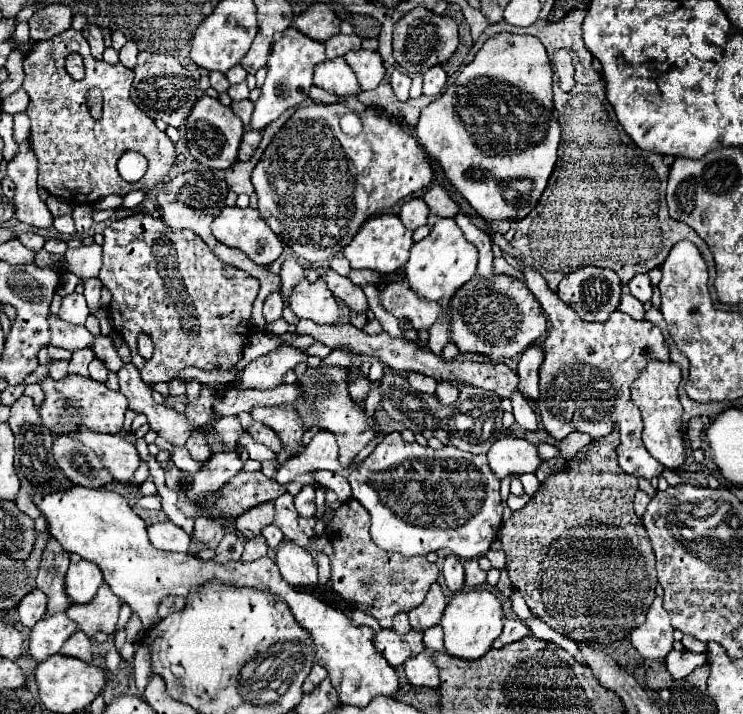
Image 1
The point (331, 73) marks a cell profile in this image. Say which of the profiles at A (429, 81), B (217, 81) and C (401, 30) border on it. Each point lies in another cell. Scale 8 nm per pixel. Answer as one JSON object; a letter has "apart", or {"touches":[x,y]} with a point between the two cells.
{"A":"apart","B":"apart","C":"apart"}

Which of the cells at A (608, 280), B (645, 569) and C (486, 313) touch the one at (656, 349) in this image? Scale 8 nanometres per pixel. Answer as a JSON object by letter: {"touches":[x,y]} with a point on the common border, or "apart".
{"A":{"touches":[580,316]},"B":{"touches":[615,453]},"C":{"touches":[538,303]}}

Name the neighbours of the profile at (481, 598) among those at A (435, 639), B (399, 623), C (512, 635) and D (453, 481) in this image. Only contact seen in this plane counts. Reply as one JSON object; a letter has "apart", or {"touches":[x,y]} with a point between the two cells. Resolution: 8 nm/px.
{"A":{"touches":[443,636]},"B":"apart","C":{"touches":[499,634]},"D":"apart"}

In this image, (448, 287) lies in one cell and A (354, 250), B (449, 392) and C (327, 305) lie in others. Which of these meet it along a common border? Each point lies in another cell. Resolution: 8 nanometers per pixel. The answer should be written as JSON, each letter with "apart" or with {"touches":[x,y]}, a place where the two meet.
{"A":{"touches":[408,255]},"B":"apart","C":"apart"}

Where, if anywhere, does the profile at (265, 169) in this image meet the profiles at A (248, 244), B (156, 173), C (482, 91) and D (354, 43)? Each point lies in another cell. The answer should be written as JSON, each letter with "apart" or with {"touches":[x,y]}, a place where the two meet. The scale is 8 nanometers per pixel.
{"A":{"touches":[270,228]},"B":"apart","C":{"touches":[423,148]},"D":"apart"}

